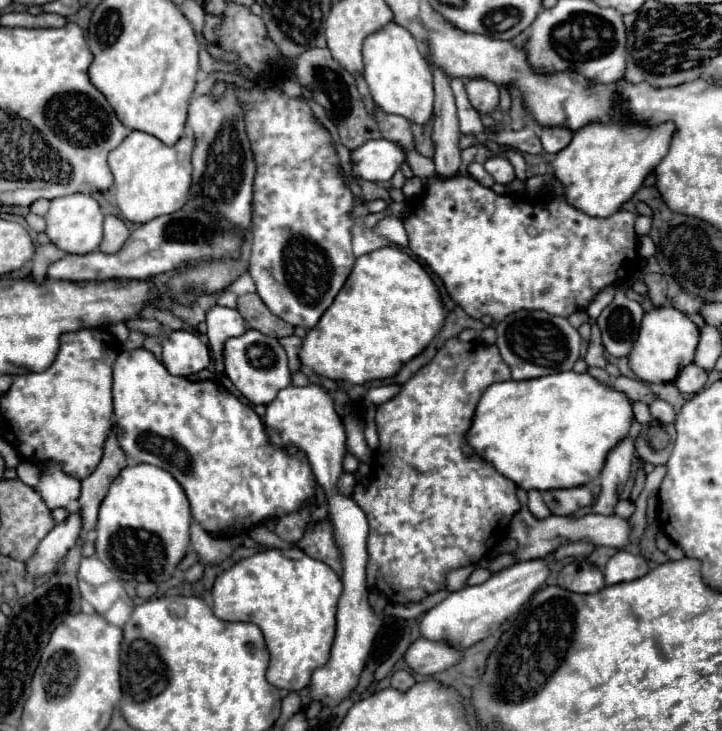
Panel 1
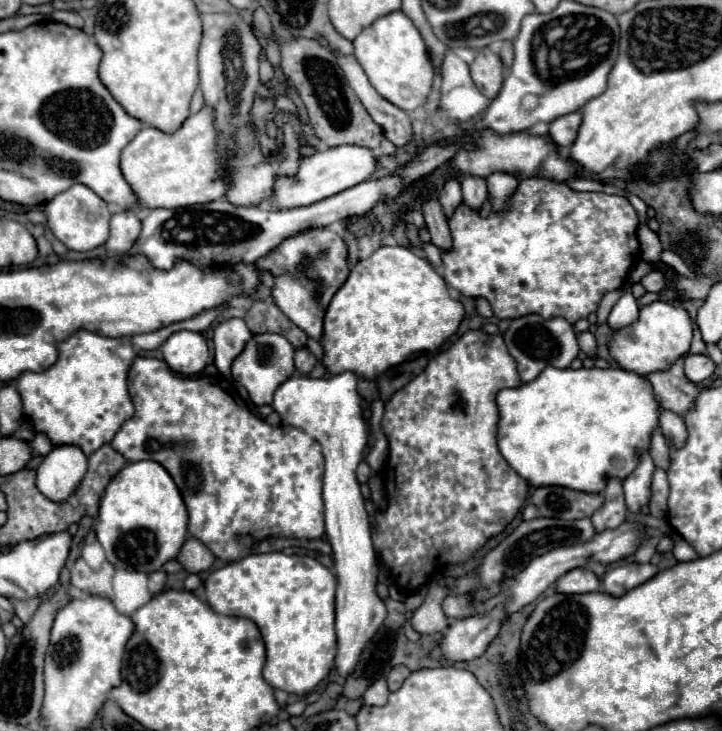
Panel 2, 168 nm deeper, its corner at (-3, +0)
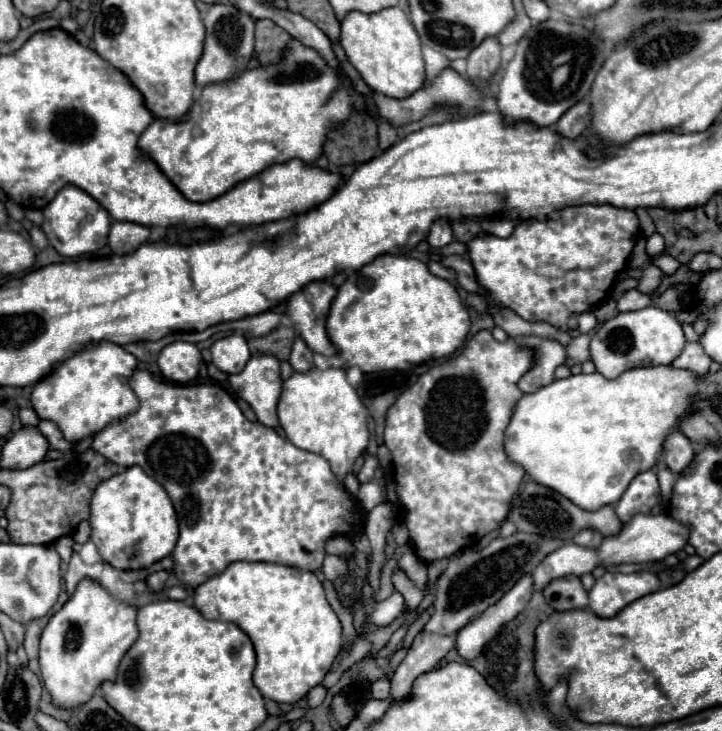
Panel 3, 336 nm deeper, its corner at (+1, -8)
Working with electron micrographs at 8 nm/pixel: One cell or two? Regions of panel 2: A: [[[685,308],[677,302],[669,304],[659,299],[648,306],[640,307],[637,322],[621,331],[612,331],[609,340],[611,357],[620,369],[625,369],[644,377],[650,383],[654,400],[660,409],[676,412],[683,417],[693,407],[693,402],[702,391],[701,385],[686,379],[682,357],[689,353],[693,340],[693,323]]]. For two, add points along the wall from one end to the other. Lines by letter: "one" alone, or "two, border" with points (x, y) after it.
A: two, border (681, 358), (679, 357), (664, 371), (653, 371), (644, 377)

